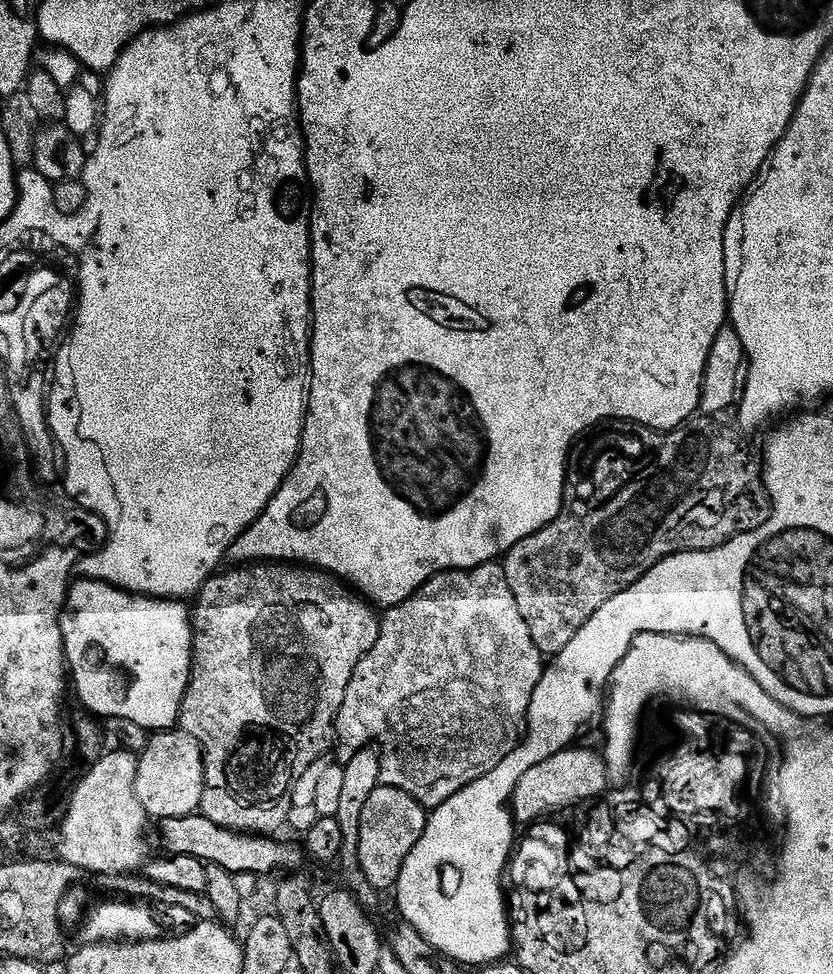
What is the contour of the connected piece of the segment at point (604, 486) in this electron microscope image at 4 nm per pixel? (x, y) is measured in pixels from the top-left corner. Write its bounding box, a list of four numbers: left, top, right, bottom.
[502,418,772,658]

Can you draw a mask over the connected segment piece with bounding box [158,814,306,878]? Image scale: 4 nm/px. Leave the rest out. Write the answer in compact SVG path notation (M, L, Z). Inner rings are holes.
M193 814L191 816L179 816L178 818L170 818L169 820L162 820L159 821L158 827L160 827L160 840L162 843L164 843L164 852L167 853L167 855L170 856L189 856L190 858L198 858L199 860L203 860L205 864L210 865L213 864L214 866L222 866L226 870L230 870L233 872L233 874L237 872L254 872L256 873L260 878L264 878L267 872L284 872L280 874L288 874L291 872L288 872L291 870L291 868L296 868L299 866L300 863L303 862L303 860L306 860L305 853L301 851L299 847L296 848L292 844L279 844L278 841L272 840L276 838L269 838L267 835L264 834L249 834L246 832L238 832L230 828L223 828L222 826L218 826L218 822L210 822L210 818L206 818L202 814Z

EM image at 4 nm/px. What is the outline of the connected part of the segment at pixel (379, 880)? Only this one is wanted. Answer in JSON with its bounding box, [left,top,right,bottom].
[358,788,429,893]

